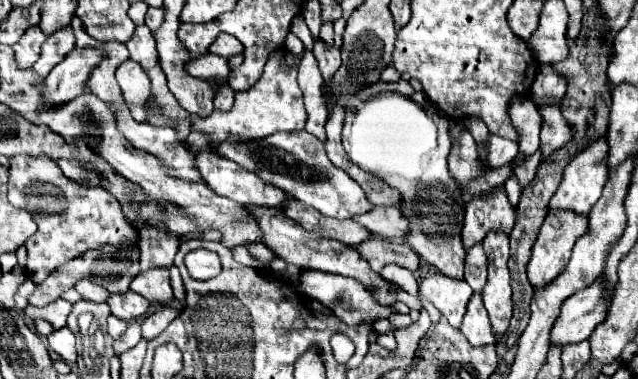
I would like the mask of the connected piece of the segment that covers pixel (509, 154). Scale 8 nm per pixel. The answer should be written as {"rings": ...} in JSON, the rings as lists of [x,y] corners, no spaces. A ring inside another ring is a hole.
{"rings":[[[489,135],[489,167],[503,167],[517,157],[517,143],[509,139],[501,139],[497,135]]]}

